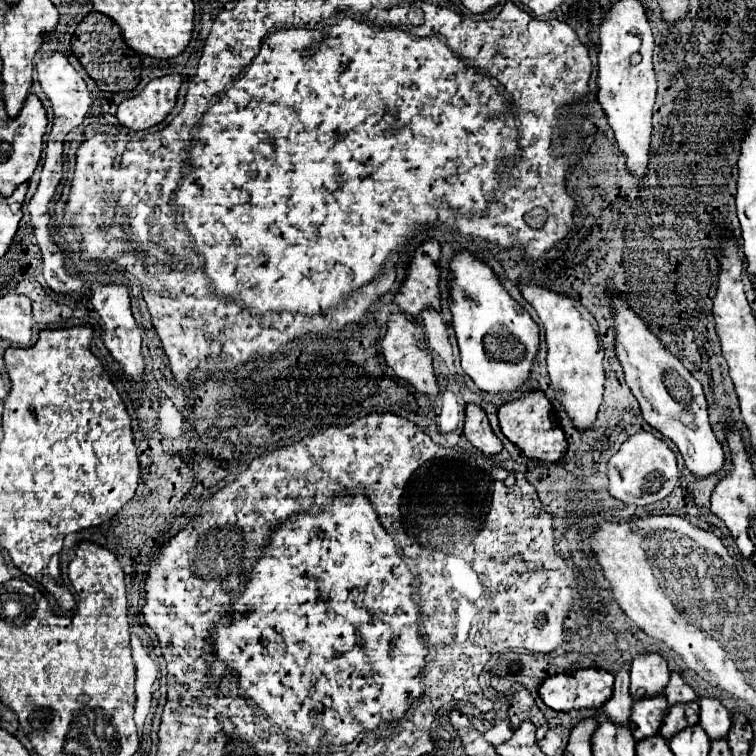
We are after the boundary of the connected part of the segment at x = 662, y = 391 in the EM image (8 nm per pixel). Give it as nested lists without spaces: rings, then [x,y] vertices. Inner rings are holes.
[[[606,289],[606,295],[610,299],[610,309],[614,315],[616,357],[624,369],[626,385],[640,403],[644,421],[676,443],[686,467],[692,473],[696,473],[698,477],[716,473],[724,467],[724,453],[708,421],[702,385],[664,347],[664,343],[656,335],[652,335],[648,325],[632,311],[628,299],[622,293]]]

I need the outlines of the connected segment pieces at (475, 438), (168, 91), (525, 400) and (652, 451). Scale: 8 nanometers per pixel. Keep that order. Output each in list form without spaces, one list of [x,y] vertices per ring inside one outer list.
[[[468,403],[464,417],[464,435],[466,439],[486,455],[502,451],[502,441],[492,433],[488,417],[480,405]]]
[[[166,75],[150,81],[138,97],[126,99],[118,105],[116,117],[120,125],[132,131],[140,131],[162,123],[164,117],[176,105],[180,85],[182,85],[180,75]]]
[[[542,389],[522,393],[522,397],[506,401],[498,407],[498,421],[502,433],[524,451],[530,459],[544,459],[544,461],[558,461],[566,453],[566,435],[560,427],[560,421],[552,409],[550,399],[544,395]]]
[[[636,433],[628,437],[618,453],[608,461],[608,491],[614,499],[632,505],[650,505],[672,493],[678,481],[678,465],[674,451],[652,433]]]

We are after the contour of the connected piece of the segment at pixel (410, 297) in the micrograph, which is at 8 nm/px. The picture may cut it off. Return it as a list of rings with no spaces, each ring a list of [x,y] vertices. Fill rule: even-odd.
[[[426,239],[418,245],[408,263],[406,279],[394,295],[394,303],[412,317],[418,317],[426,307],[440,311],[436,253],[440,253],[436,239]]]

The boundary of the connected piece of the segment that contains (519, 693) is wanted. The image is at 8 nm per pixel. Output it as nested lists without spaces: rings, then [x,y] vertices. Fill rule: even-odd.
[[[492,677],[492,687],[496,691],[502,691],[504,695],[510,697],[510,709],[508,709],[508,717],[512,723],[512,729],[518,729],[518,725],[528,719],[536,725],[536,739],[540,741],[546,731],[548,731],[548,721],[544,717],[544,713],[538,709],[534,697],[518,683],[506,683],[504,677]]]

